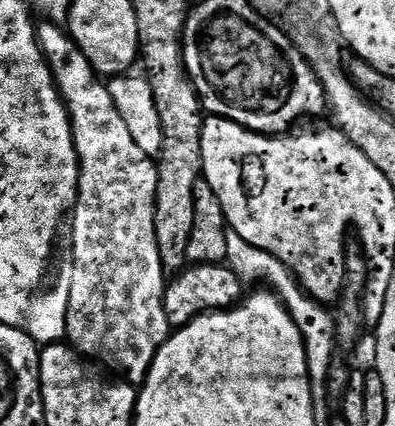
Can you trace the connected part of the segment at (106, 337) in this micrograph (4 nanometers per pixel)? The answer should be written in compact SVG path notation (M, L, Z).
M58 25L41 26L37 34L38 43L42 46L49 62L50 68L54 70L54 80L57 81L59 90L72 114L72 124L74 126L74 139L78 146L78 159L80 162L80 179L78 180L78 202L74 204L72 210L72 221L74 217L74 266L70 269L68 284L70 287L70 298L68 299L68 311L66 312L66 337L69 344L74 347L86 359L95 357L98 361L103 361L108 368L117 375L123 382L129 382L135 387L141 386L142 382L150 373L152 363L160 351L160 347L170 336L171 314L164 311L164 295L168 284L168 274L160 263L160 247L156 243L156 191L158 190L158 166L155 158L140 149L132 134L128 131L128 124L124 123L124 118L117 110L116 103L110 94L108 84L94 69L94 64L85 57L80 51L80 47L70 36L65 28Z

